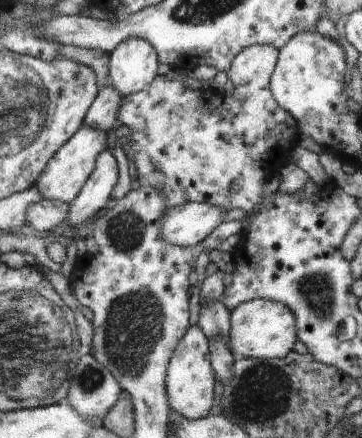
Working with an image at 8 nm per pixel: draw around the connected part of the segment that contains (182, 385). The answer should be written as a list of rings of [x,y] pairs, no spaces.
[[[199,325],[191,326],[169,363],[169,373],[166,376],[166,390],[169,394],[170,407],[175,409],[179,417],[196,420],[205,417],[213,407],[213,387],[215,375],[211,369],[210,341],[207,341]]]

